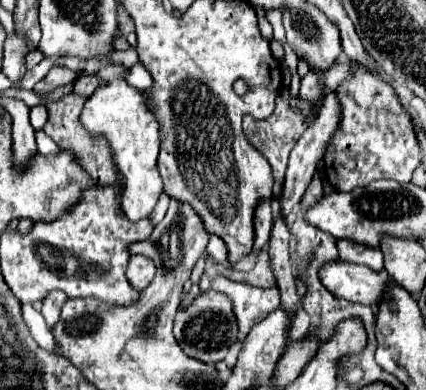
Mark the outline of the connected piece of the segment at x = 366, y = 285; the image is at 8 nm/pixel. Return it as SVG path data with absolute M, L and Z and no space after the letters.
M342 259L324 263L318 277L322 285L336 297L370 307L374 307L374 301L378 301L378 291L382 291L382 285L390 281L386 271L376 273L366 265L346 263Z

